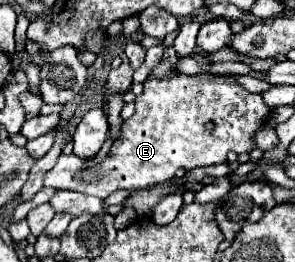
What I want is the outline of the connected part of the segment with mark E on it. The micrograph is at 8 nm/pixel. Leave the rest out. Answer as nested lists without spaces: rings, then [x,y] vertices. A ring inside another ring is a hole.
[[[170,73],[166,79],[152,79],[148,77],[144,81],[142,95],[134,101],[136,111],[134,115],[122,123],[120,137],[112,143],[112,149],[104,161],[94,159],[80,159],[76,155],[60,155],[54,169],[48,171],[44,185],[52,189],[70,189],[86,195],[94,195],[100,199],[106,199],[116,189],[146,189],[154,183],[164,183],[174,177],[178,169],[192,171],[196,167],[208,167],[226,163],[228,151],[250,153],[254,149],[254,133],[268,123],[272,117],[272,109],[264,103],[262,95],[250,93],[240,83],[236,83],[232,77],[216,75],[214,79],[198,79],[182,73]],[[206,123],[214,123],[214,129],[208,131]]]

